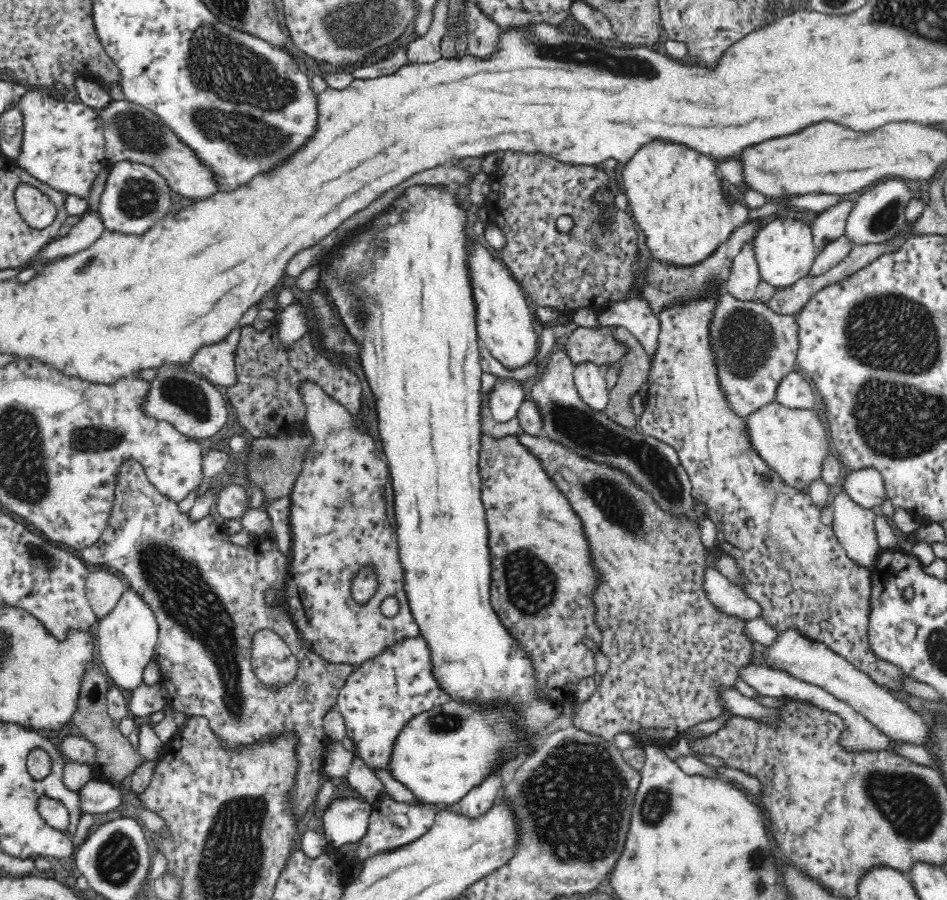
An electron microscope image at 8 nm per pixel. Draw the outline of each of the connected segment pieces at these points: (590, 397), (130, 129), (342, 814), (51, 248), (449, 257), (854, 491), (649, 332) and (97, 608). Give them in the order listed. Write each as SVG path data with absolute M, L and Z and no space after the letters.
M590 362L576 365L573 381L580 398L591 408L603 411L609 403L609 390L603 368Z
M111 99L97 113L105 134L105 158L110 165L130 161L154 167L166 178L172 191L185 198L206 199L217 193L207 168L202 166L190 148L184 146L156 114L126 99Z
M351 794L334 798L323 815L327 842L342 847L366 834L374 803Z
M99 209L84 213L66 237L57 238L46 244L37 252L36 258L46 260L48 263L59 257L74 254L74 252L94 244L106 230L106 223Z
M426 185L422 186L413 186L412 188L408 189L406 192L402 193L402 196L394 201L393 211L382 215L378 220L374 221L374 226L360 238L360 240L356 240L351 245L348 245L342 252L339 261L337 262L337 271L335 275L332 273L321 273L320 279L325 280L325 284L327 284L327 288L329 288L329 292L331 292L332 299L336 301L336 307L338 307L338 311L341 314L342 320L346 323L348 330L363 344L363 355L361 358L361 364L364 368L364 372L366 372L366 376L368 376L367 380L369 385L371 386L371 391L375 396L375 404L377 406L377 416L378 416L378 428L379 428L379 435L380 440L382 440L385 455L388 458L389 464L389 472L392 478L393 490L394 490L394 504L395 504L395 516L398 522L397 529L395 530L395 534L397 535L398 544L399 544L399 557L401 560L402 568L405 570L405 589L407 592L407 597L409 600L409 605L413 614L413 617L416 619L416 622L419 626L419 632L423 635L423 637L428 641L428 645L430 645L430 650L432 650L432 659L434 659L434 665L436 665L436 672L438 674L438 678L441 679L441 683L445 686L445 689L452 694L452 698L454 699L468 699L468 701L476 701L476 703L484 703L485 701L492 701L492 697L508 697L512 699L514 702L518 702L518 704L522 704L526 708L526 718L527 724L529 724L529 728L531 730L535 730L535 732L542 731L547 725L548 722L553 722L556 717L561 714L560 708L562 705L557 707L556 705L551 705L548 702L544 702L535 698L535 694L532 693L534 690L534 679L532 679L533 673L531 670L531 663L528 661L528 658L525 658L525 654L523 654L522 650L519 650L519 647L516 646L514 639L510 637L510 634L506 633L504 630L504 626L502 623L498 621L498 617L496 617L496 613L494 613L494 609L490 607L490 561L488 561L488 529L486 529L486 523L484 523L484 509L482 509L482 501L480 501L480 475L478 475L478 460L479 460L479 452L481 451L481 431L480 431L480 422L481 422L481 415L480 415L480 406L481 403L481 376L483 375L482 369L480 368L480 363L478 362L479 358L479 351L478 351L478 344L476 335L476 323L474 323L474 311L475 307L473 304L473 299L470 295L470 287L468 287L468 277L466 277L466 249L464 249L464 242L465 242L465 213L462 208L457 205L457 202L453 200L455 198L455 191L454 189L449 188L442 188L442 187L427 187Z
M875 466L860 468L846 473L843 488L864 508L882 506L889 500L886 483L882 473Z
M641 293L628 302L610 305L597 312L597 315L602 327L621 324L627 328L642 343L647 353L652 355L654 348L656 348L661 324L654 307L650 305L650 301L644 299Z
M94 571L86 581L86 594L98 619L108 616L125 593L124 580L113 572Z

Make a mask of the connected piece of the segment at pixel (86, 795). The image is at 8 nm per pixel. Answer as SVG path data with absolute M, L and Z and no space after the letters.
M108 780L90 781L80 793L84 813L106 814L122 804L122 790Z

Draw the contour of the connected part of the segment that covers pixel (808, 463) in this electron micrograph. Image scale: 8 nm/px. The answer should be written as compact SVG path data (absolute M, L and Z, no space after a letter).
M777 400L766 404L753 415L746 418L750 431L750 438L758 454L779 474L779 477L794 489L796 493L808 493L810 484L823 479L823 464L828 457L835 456L828 438L828 428L820 420L820 414L810 409L791 409Z

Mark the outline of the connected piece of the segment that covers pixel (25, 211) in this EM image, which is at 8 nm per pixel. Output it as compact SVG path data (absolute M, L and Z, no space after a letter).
M20 182L14 190L15 206L20 216L34 229L46 229L56 216L55 205L46 192Z

